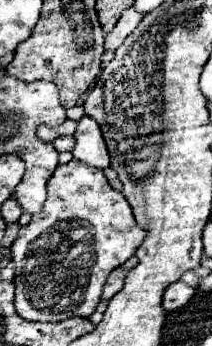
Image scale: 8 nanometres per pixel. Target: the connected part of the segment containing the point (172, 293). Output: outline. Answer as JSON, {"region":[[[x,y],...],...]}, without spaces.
{"region":[[[177,281],[177,283],[173,283],[173,285],[167,287],[167,291],[163,295],[163,307],[167,311],[175,311],[175,309],[187,305],[193,295],[195,295],[195,289],[193,287],[185,285],[183,281]]]}

